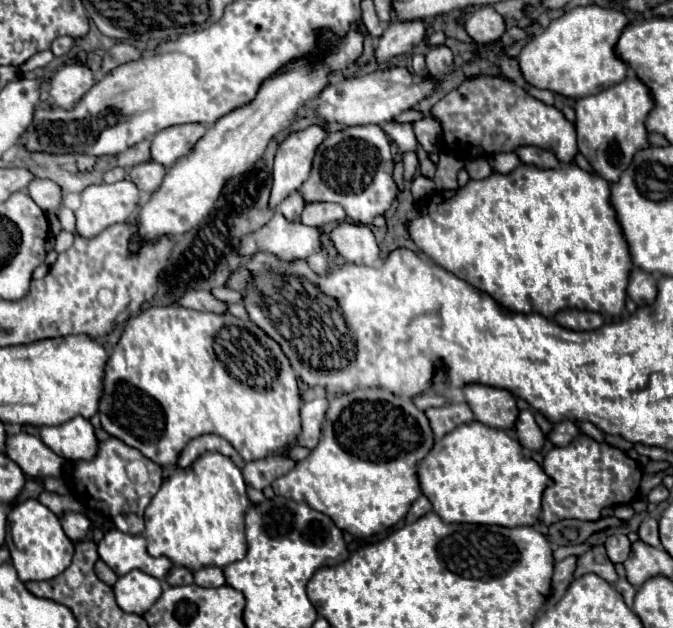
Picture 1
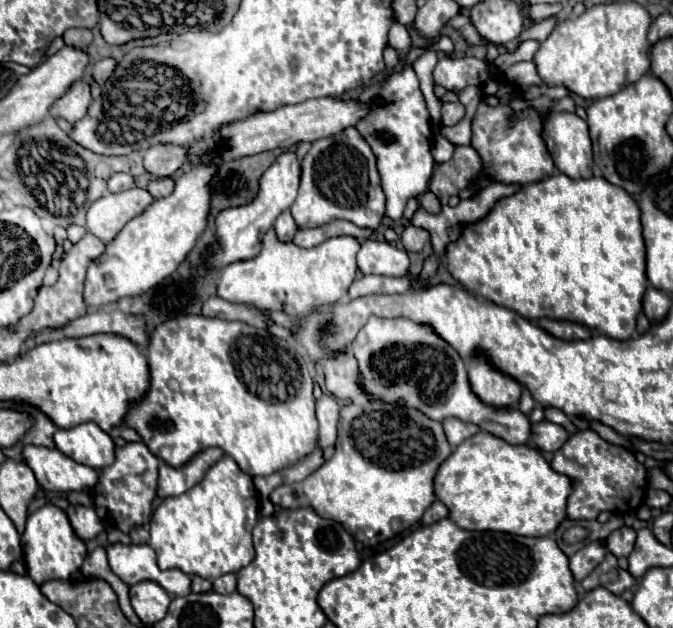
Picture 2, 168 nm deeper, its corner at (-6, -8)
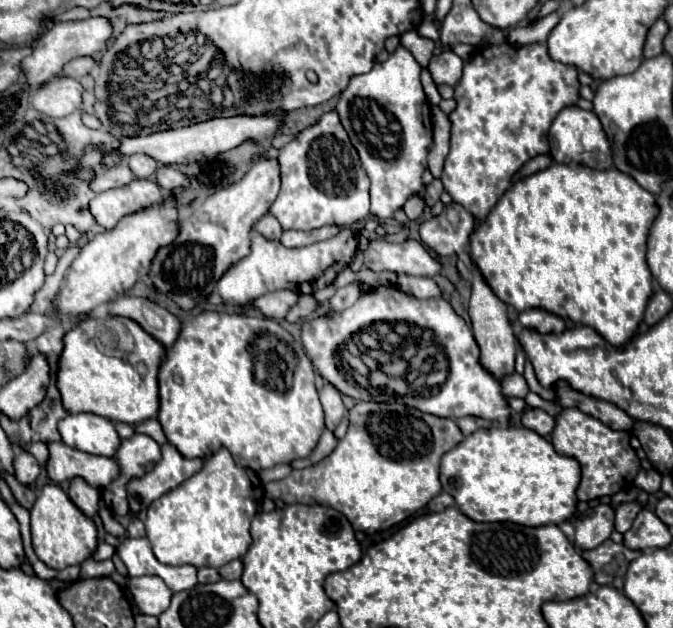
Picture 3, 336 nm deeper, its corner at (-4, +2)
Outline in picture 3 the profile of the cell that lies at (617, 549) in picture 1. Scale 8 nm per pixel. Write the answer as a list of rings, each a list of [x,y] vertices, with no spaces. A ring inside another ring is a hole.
[[[636,500],[620,504],[620,506],[616,508],[616,530],[624,534],[624,532],[632,526],[632,522],[634,522],[634,518],[636,518],[636,514],[638,514],[640,510],[642,510],[642,504],[636,502]]]

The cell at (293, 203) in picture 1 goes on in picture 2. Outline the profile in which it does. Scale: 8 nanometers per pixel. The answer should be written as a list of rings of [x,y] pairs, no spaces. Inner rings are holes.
[[[286,210],[286,212],[282,212],[282,214],[278,216],[278,220],[274,222],[274,230],[276,230],[276,234],[278,234],[280,240],[284,240],[284,242],[294,240],[294,236],[296,236],[296,232],[298,232],[298,224],[294,222],[290,210]]]

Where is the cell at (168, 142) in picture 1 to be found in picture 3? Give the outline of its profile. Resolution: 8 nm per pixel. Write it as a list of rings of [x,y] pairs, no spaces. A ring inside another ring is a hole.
[[[134,154],[132,158],[128,158],[128,168],[132,170],[132,174],[136,178],[150,178],[156,170],[158,162],[154,158],[148,158],[146,154]]]

